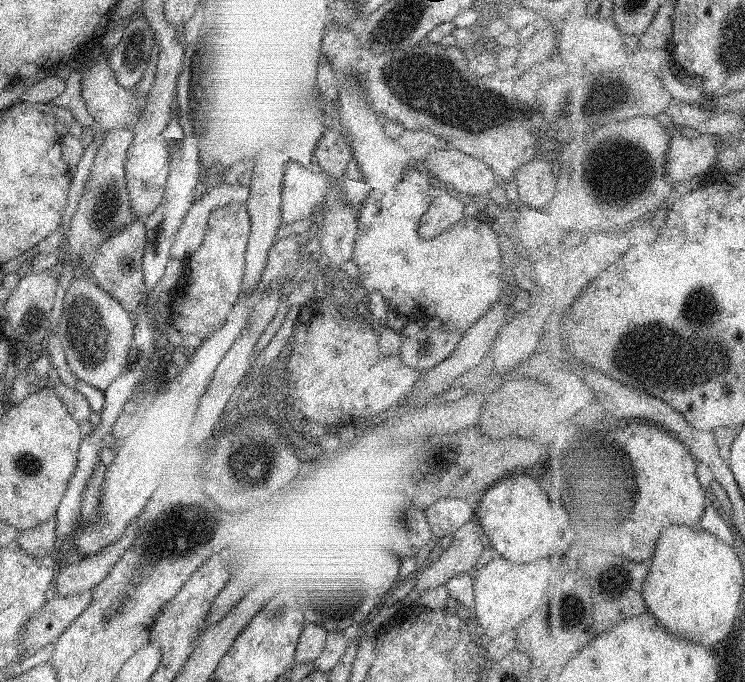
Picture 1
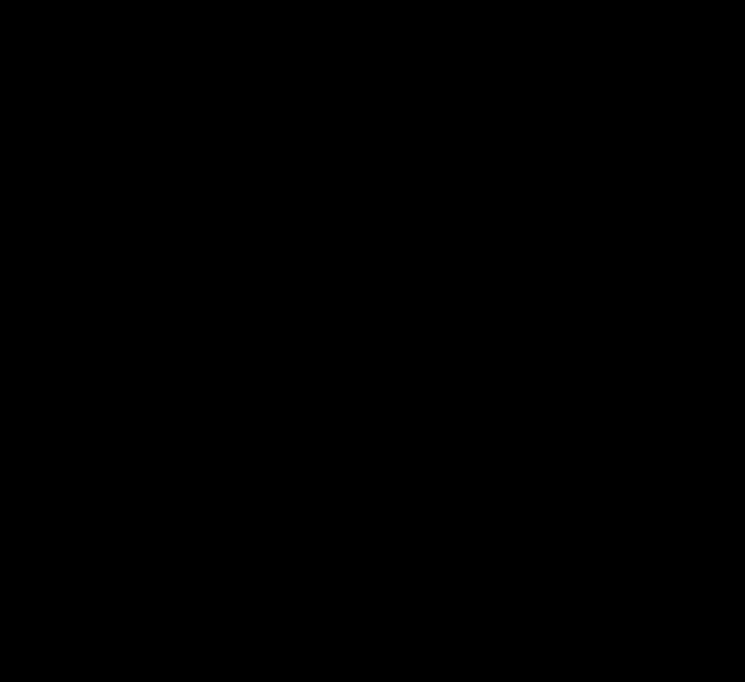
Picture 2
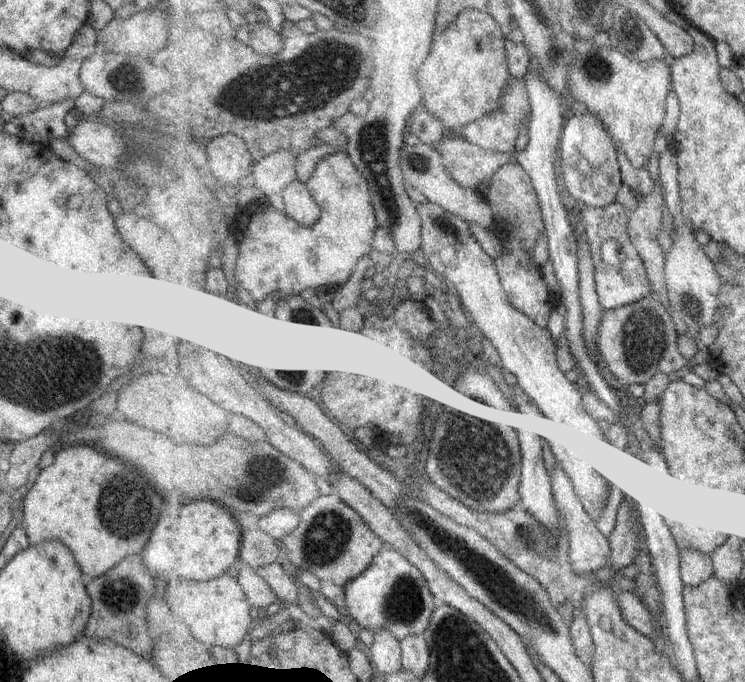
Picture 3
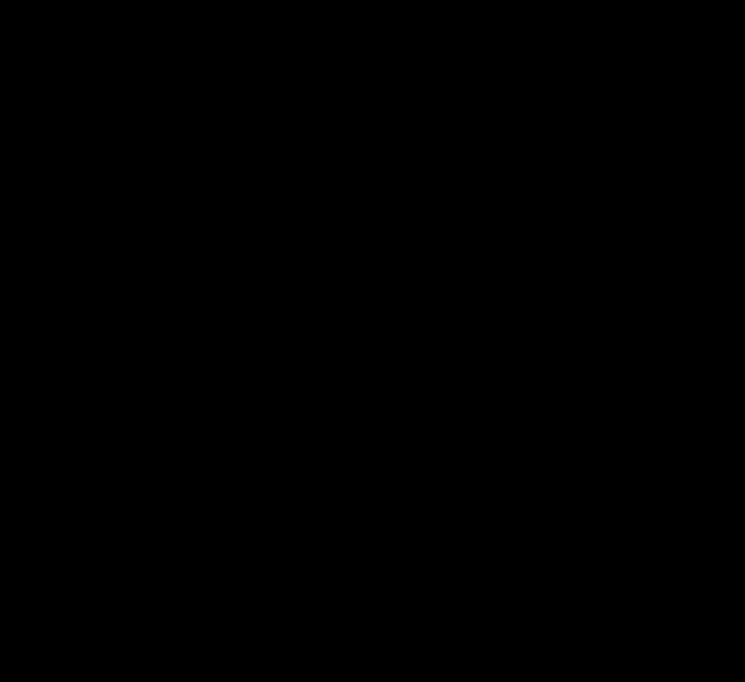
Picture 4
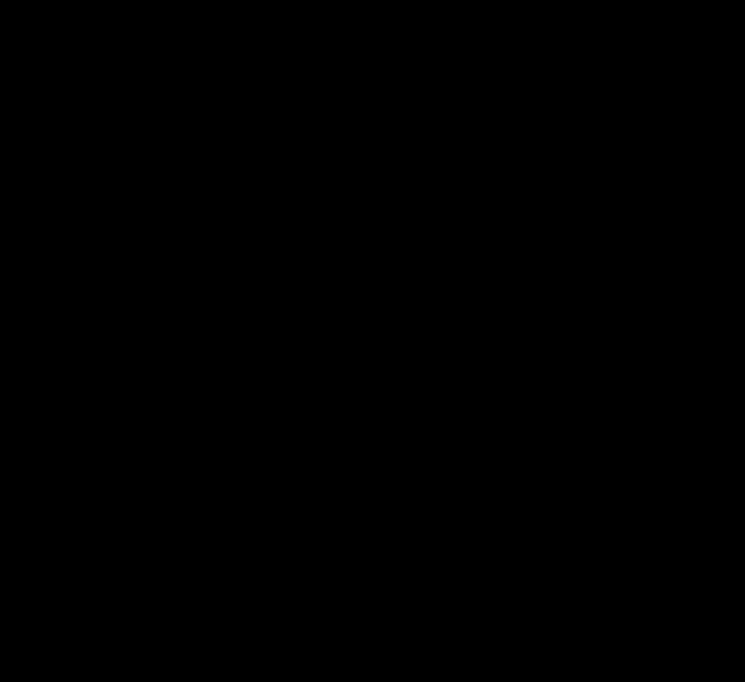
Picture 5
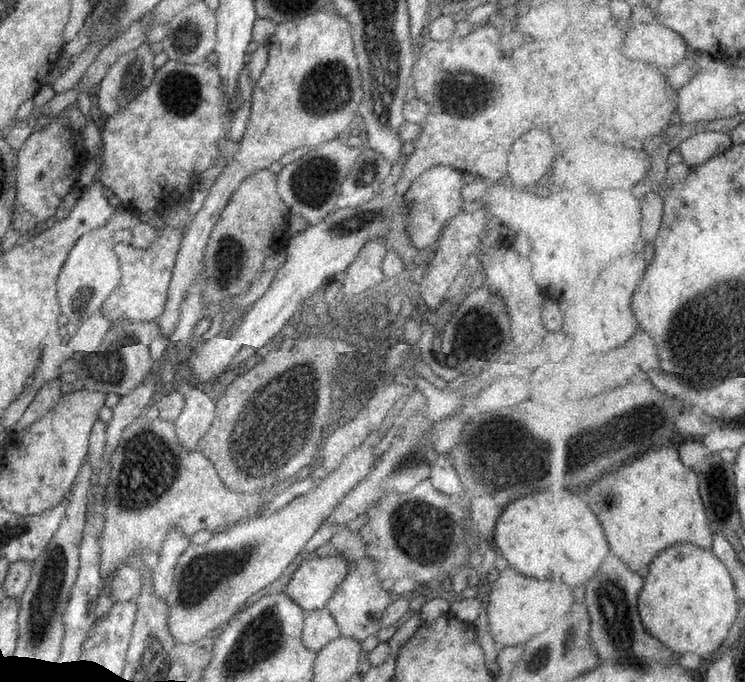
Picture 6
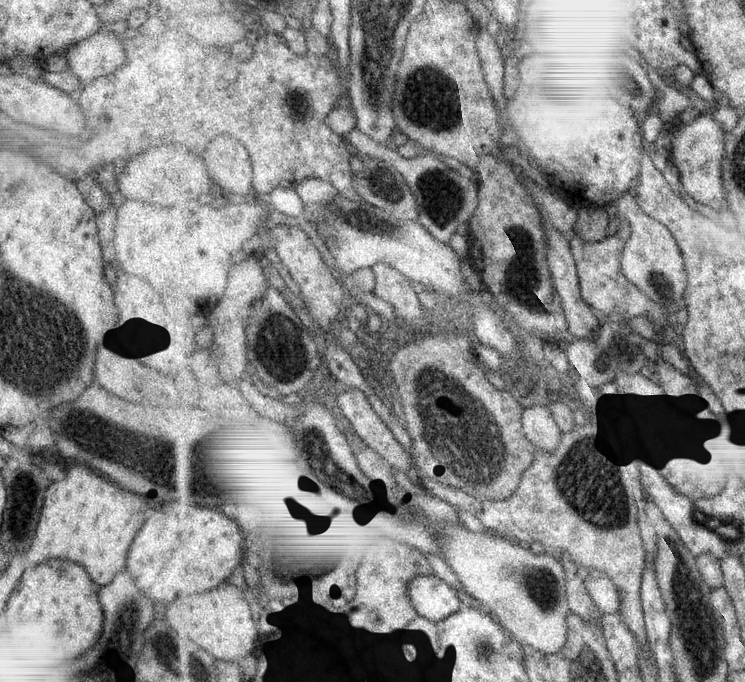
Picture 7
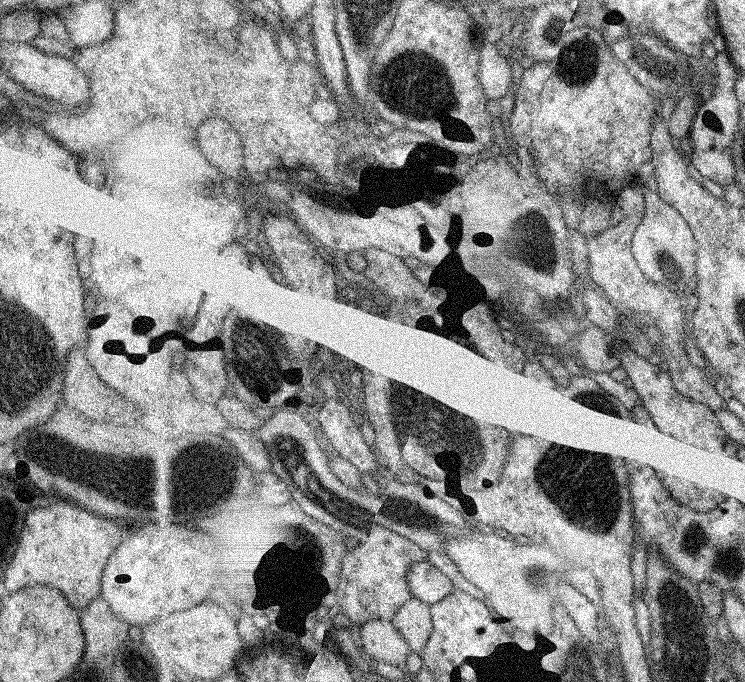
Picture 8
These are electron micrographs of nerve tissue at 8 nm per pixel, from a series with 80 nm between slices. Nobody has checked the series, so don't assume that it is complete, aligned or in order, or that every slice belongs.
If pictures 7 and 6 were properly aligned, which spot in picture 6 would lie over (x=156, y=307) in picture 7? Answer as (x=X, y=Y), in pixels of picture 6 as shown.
(x=604, y=295)

